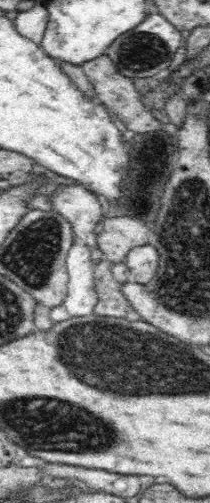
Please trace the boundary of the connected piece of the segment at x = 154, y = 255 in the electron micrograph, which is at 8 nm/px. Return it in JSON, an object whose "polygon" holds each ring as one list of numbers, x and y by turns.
{"polygon":[[155,244,132,248,127,253,124,262,135,282,147,284,159,270,159,250,155,248]]}

